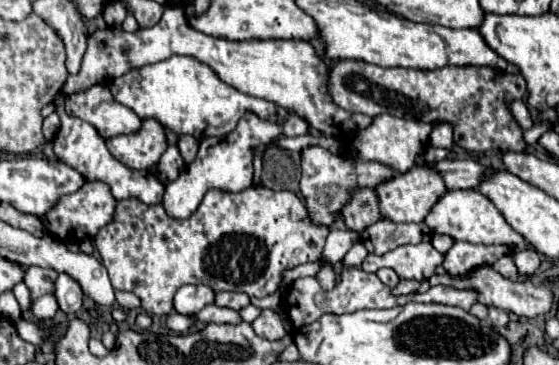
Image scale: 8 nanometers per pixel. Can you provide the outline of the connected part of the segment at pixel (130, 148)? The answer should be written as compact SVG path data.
M145 118L143 128L131 136L115 136L107 140L109 152L133 170L147 170L155 166L167 150L163 126L155 118Z

